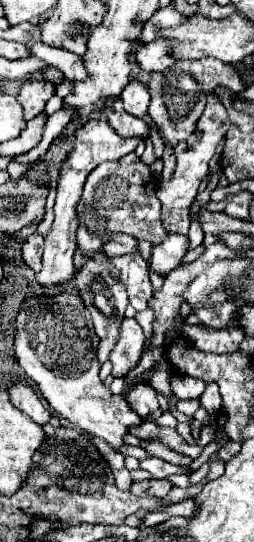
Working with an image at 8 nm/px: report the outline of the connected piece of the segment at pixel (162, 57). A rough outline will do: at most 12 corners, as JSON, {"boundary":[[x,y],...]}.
{"boundary":[[164,39],[136,47],[140,69],[164,71],[176,61]]}

